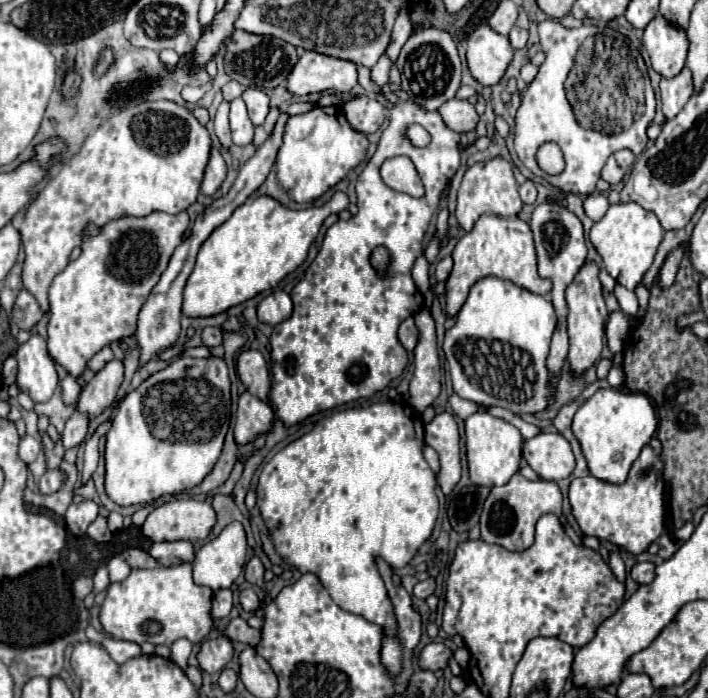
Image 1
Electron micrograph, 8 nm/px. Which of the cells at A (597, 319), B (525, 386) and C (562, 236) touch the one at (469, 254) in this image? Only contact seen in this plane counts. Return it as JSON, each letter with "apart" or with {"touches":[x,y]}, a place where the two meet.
{"A":"apart","B":{"touches":[502,279]},"C":{"touches":[537,260]}}

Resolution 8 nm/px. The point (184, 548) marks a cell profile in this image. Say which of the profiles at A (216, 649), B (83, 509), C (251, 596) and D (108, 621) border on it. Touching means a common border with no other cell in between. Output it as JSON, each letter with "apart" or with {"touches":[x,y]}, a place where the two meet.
{"A":"apart","B":"apart","C":"apart","D":{"touches":[174,565]}}

